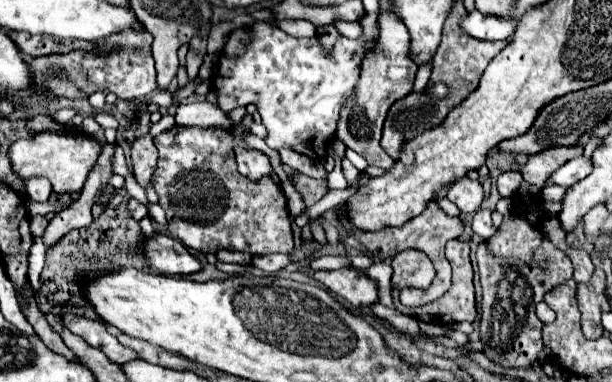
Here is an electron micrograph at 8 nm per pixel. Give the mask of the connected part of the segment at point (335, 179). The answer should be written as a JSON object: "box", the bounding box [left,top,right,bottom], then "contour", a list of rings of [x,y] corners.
{"box":[327,158,347,189],"contour":[[[335,158],[335,167],[327,176],[328,187],[332,189],[344,189],[347,187],[347,181],[343,175],[341,168],[342,159]]]}

